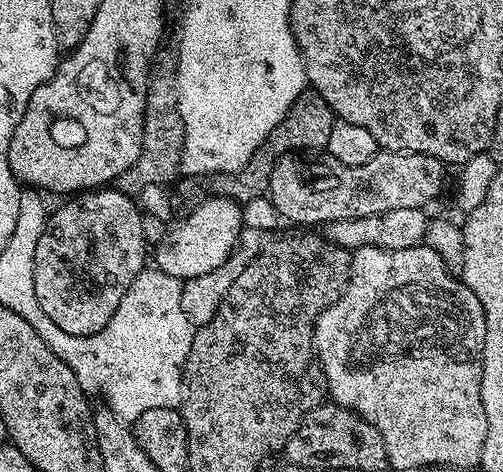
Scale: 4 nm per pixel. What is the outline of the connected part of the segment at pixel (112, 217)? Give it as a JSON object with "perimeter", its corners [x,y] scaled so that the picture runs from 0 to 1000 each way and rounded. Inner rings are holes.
{"perimeter":[[[203,396],[139,415],[131,434],[95,453],[85,498],[78,498],[78,523],[70,523],[70,627],[78,633],[78,650],[85,650],[85,659],[93,659],[93,667],[137,710],[171,714],[205,701],[205,693],[221,684],[221,667],[229,667],[237,642],[245,642],[252,608],[268,600],[292,561],[274,428],[225,398],[233,396]]]}

